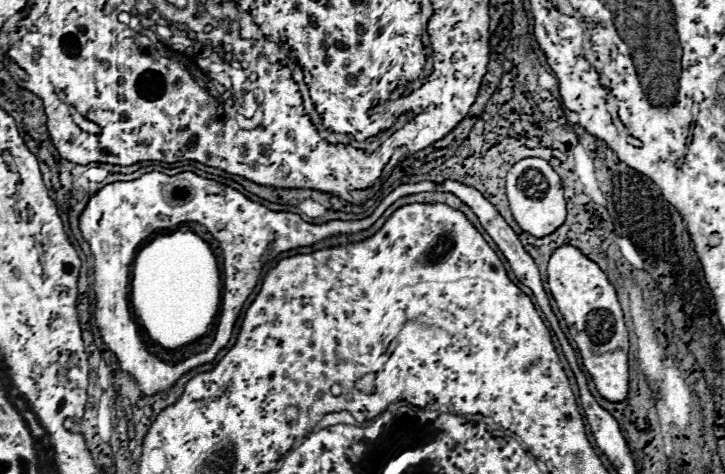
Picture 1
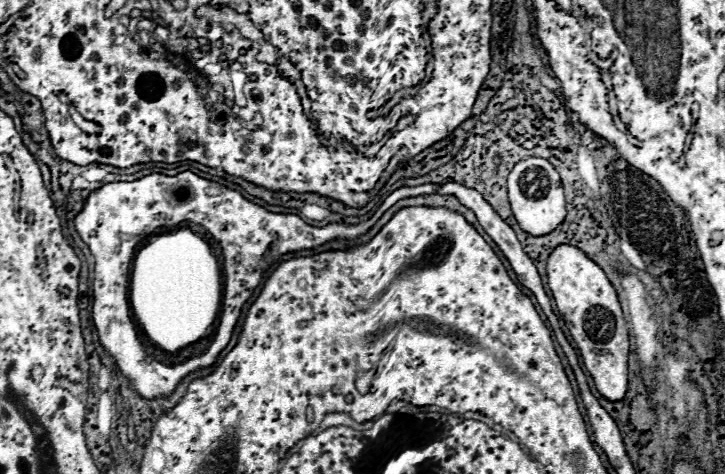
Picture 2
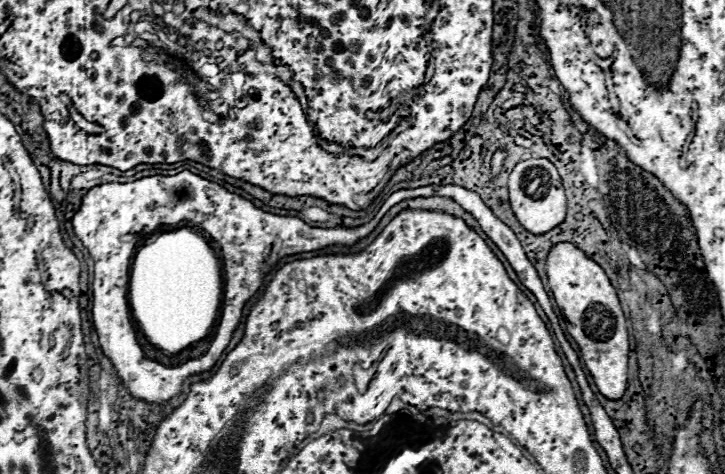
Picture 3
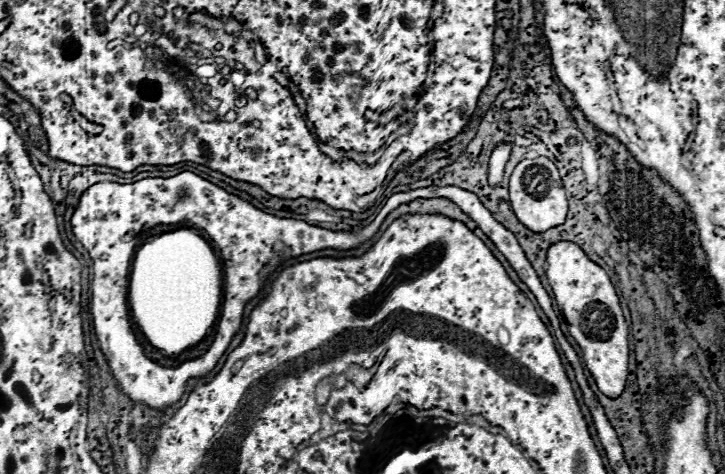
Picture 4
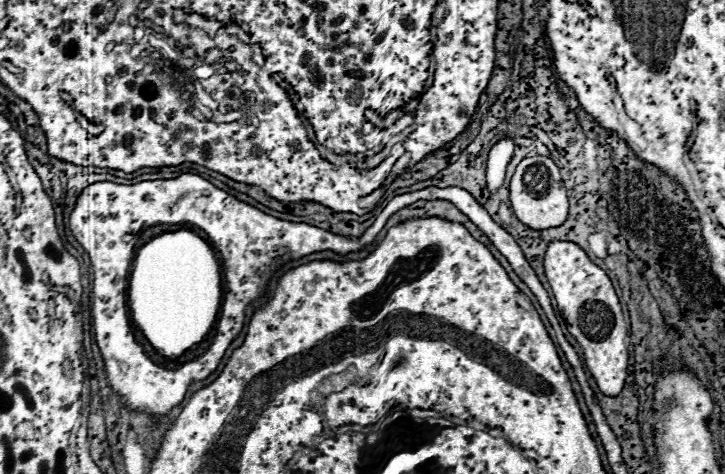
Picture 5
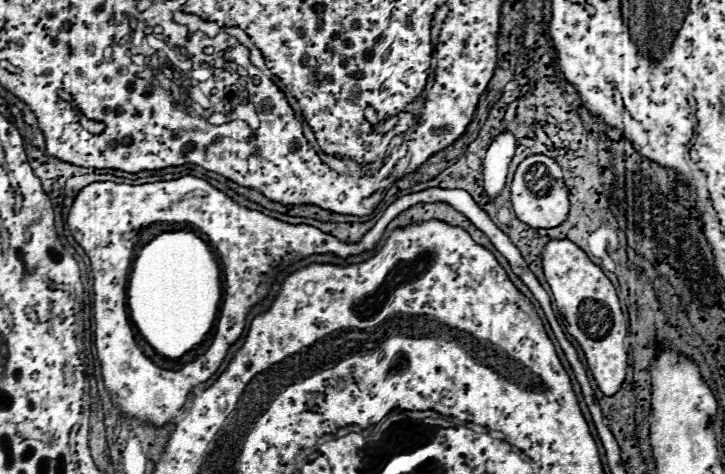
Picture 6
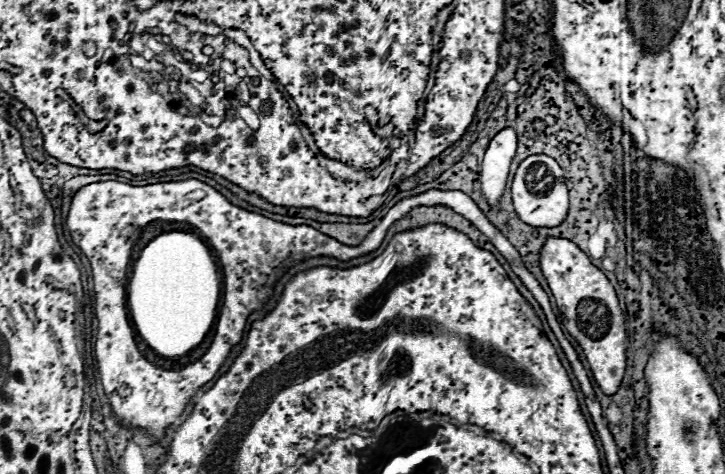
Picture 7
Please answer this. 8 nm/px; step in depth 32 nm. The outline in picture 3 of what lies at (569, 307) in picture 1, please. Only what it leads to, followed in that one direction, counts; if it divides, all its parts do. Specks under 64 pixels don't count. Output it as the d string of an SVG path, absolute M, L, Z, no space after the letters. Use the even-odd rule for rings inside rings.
M560 242L550 250L546 260L546 274L554 300L566 320L566 328L580 346L584 366L592 374L600 394L610 400L620 400L628 380L630 348L626 320L614 286L610 284L604 270L570 242Z

